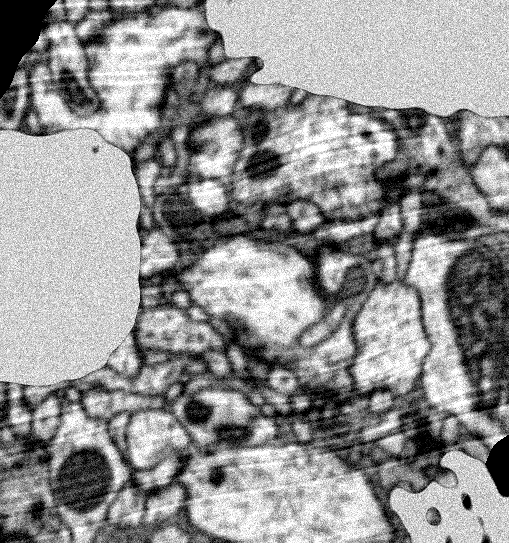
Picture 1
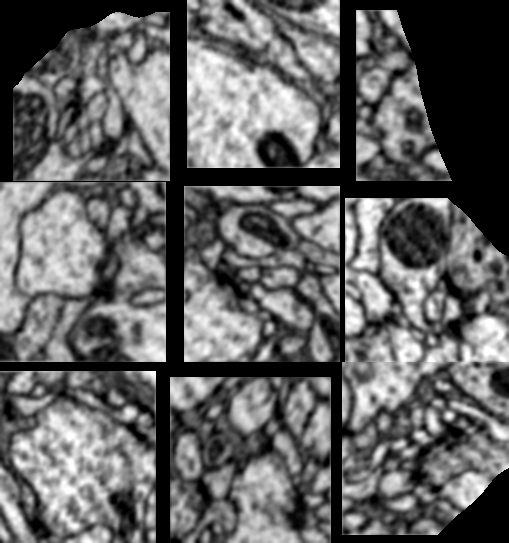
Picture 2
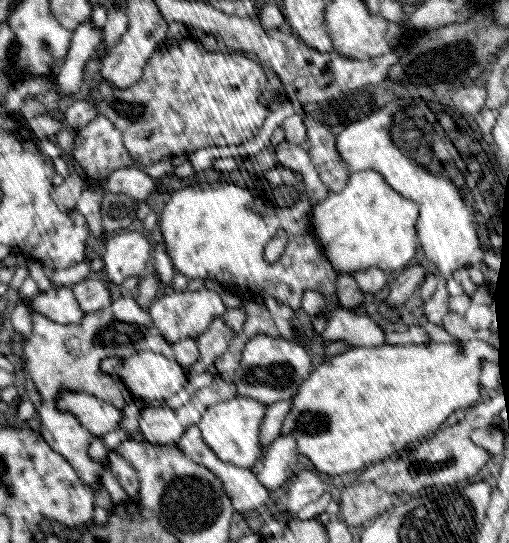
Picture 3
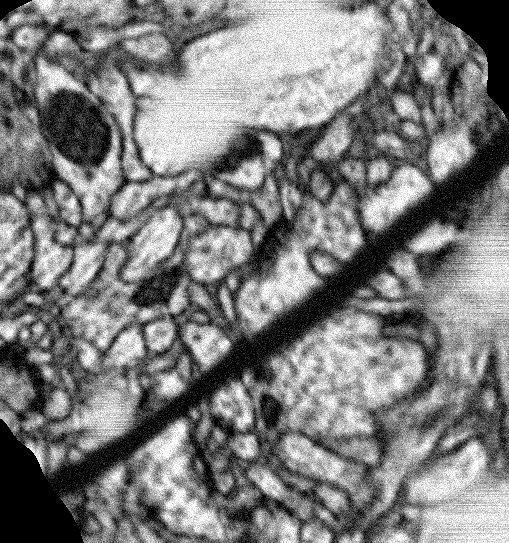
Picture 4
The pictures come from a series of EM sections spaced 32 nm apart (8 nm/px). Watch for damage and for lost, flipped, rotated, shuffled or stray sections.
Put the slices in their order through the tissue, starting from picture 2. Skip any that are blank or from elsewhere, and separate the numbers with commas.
2, 3, 4, 1

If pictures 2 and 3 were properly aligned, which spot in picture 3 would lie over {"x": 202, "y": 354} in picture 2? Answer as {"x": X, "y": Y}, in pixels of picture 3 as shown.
{"x": 211, "y": 216}

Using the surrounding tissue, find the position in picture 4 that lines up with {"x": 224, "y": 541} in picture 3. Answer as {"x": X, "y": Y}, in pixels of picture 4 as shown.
{"x": 56, "y": 67}

